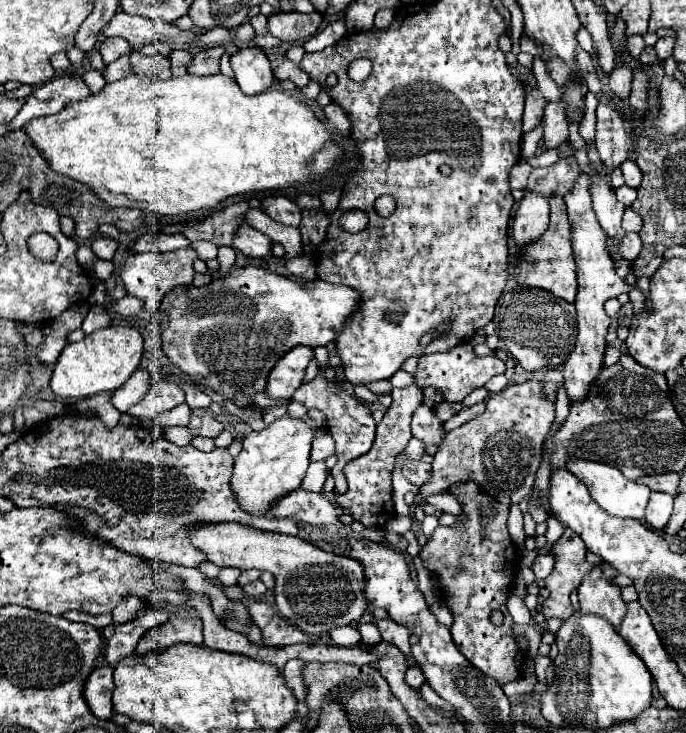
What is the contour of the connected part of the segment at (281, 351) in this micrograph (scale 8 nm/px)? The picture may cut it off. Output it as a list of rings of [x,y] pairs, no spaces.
[[[243,266],[235,268],[227,276],[213,278],[207,286],[179,286],[165,294],[159,308],[161,344],[169,362],[179,368],[193,384],[205,386],[233,402],[239,394],[263,392],[269,372],[291,348],[317,348],[333,342],[357,302],[357,290],[347,286],[329,284],[323,280],[305,282],[269,272],[259,266]]]

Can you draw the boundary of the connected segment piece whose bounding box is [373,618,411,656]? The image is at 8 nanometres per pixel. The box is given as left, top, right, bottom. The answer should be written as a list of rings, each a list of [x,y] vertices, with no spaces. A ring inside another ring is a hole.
[[[373,618],[373,624],[379,628],[381,638],[383,638],[385,642],[395,644],[405,656],[411,656],[411,654],[409,654],[409,632],[407,632],[405,628],[397,626],[397,624],[391,622],[391,620],[377,620],[377,618]]]

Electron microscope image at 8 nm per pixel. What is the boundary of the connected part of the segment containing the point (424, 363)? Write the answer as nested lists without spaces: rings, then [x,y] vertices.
[[[463,342],[449,352],[421,356],[419,366],[413,376],[417,378],[417,386],[421,386],[421,388],[435,386],[445,392],[447,402],[461,402],[469,392],[485,386],[487,380],[491,380],[493,376],[503,374],[503,372],[505,372],[505,362],[501,362],[497,356],[483,356],[481,358],[473,352],[473,346],[469,342]]]

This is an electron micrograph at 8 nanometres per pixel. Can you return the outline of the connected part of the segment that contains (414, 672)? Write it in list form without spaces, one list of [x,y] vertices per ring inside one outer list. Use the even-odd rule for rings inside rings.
[[[411,666],[411,668],[407,670],[405,680],[407,680],[407,684],[409,684],[411,688],[421,688],[421,686],[425,684],[425,676],[423,676],[423,672],[421,672],[419,666]]]

